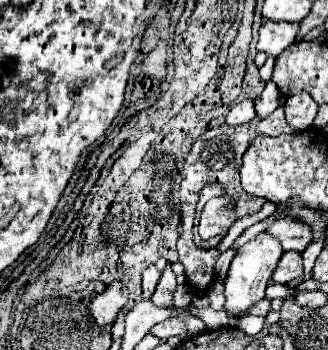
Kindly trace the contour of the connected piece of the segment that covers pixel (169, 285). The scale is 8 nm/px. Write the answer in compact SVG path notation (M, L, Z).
M171 262L165 266L161 278L159 278L159 284L151 296L151 300L157 304L157 306L171 306L171 298L173 298L173 292L177 288L177 280L175 280L175 272L171 270Z

